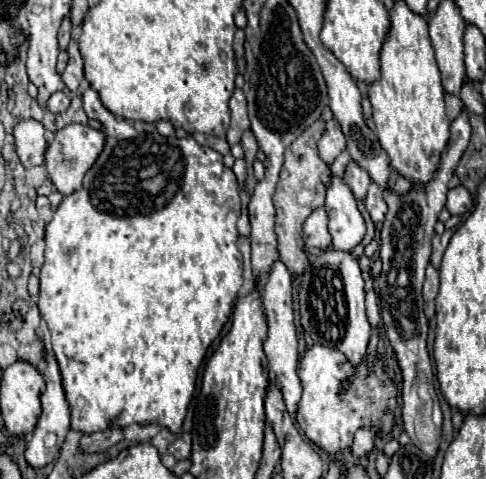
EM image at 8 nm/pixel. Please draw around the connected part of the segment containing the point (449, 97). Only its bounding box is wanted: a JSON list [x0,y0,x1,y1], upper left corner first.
[444,94,464,122]

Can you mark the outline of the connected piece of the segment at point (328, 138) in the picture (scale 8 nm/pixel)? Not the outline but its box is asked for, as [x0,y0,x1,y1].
[318,120,346,164]

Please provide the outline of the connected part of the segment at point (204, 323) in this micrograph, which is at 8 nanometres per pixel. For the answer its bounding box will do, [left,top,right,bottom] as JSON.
[38,86,242,434]

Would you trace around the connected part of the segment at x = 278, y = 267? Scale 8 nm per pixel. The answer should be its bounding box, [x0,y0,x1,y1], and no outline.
[262,260,302,414]

